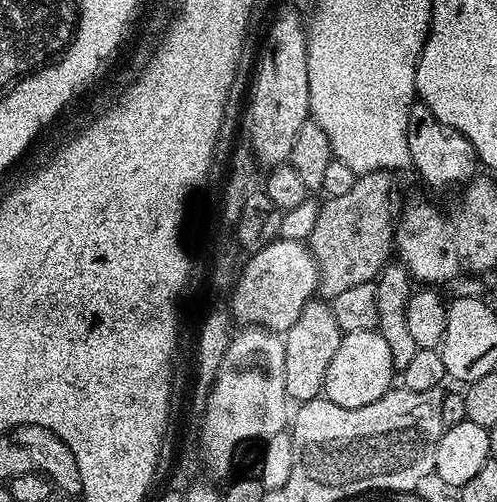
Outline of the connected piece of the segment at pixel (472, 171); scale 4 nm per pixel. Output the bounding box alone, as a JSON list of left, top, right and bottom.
[406,99,478,189]

